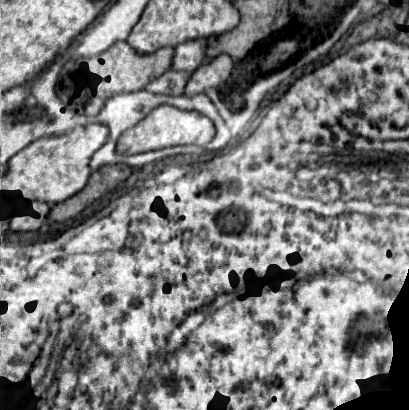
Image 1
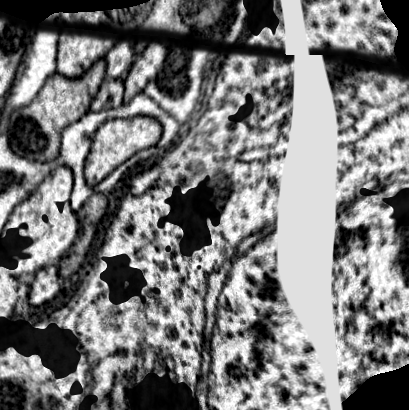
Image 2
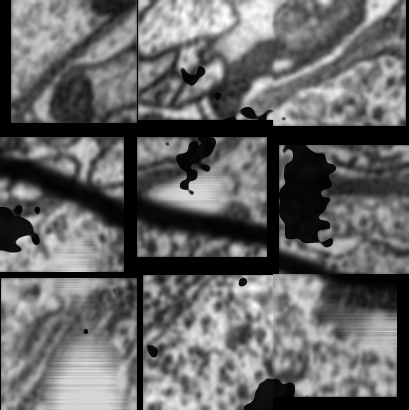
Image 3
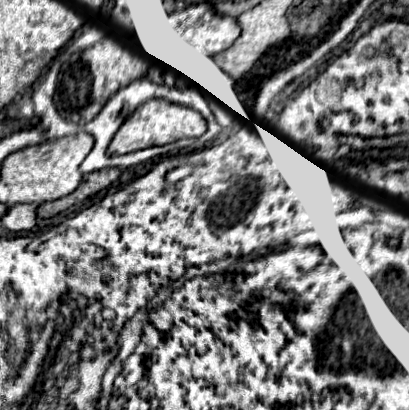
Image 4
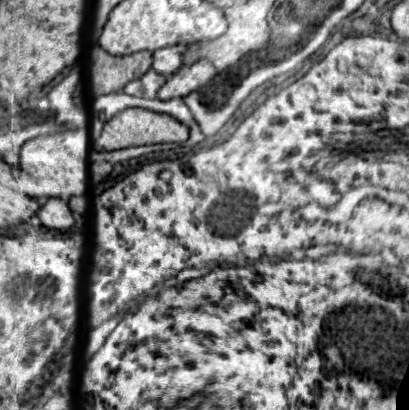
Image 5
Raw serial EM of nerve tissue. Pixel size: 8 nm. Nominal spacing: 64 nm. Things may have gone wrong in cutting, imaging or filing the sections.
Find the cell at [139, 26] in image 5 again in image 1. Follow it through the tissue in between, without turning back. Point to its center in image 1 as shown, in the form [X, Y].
[183, 11]

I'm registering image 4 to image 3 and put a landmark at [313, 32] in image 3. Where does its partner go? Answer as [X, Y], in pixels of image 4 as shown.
[325, 12]

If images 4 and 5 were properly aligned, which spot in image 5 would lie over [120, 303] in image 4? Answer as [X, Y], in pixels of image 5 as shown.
[101, 308]

